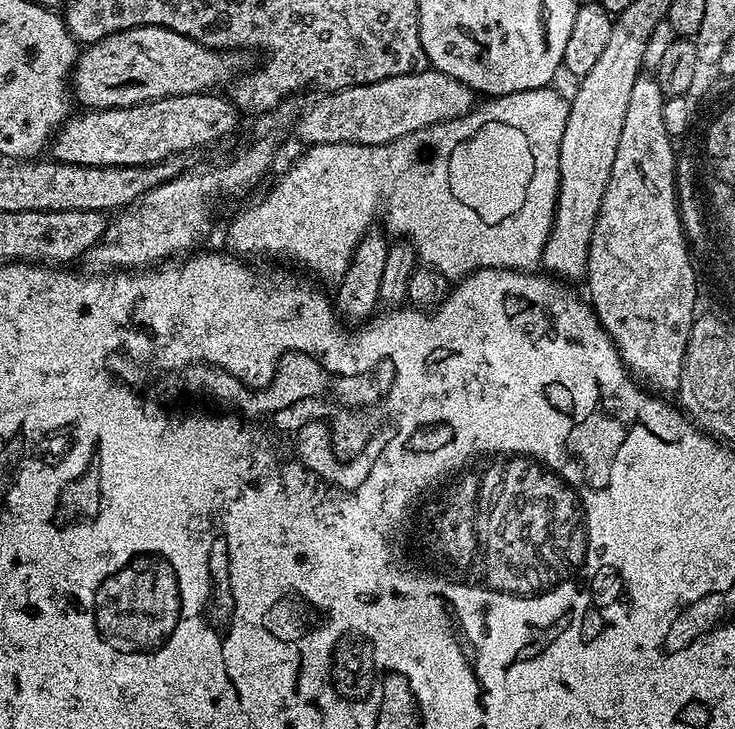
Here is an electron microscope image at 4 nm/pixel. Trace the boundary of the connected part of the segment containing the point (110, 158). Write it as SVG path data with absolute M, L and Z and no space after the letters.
M195 92L182 96L171 96L149 104L130 108L102 108L84 110L64 121L64 127L53 135L50 141L51 159L62 164L80 164L84 168L109 168L110 166L138 166L139 164L160 164L171 156L184 156L195 148L208 148L224 140L242 119L231 99L224 94Z

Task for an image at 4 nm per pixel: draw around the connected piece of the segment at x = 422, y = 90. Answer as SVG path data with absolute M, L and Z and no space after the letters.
M435 70L402 74L398 78L382 78L382 82L343 88L319 98L321 100L309 112L307 109L298 120L300 136L308 146L392 144L406 134L414 134L414 130L429 128L466 115L478 100L477 93L458 82L458 78L450 78Z

